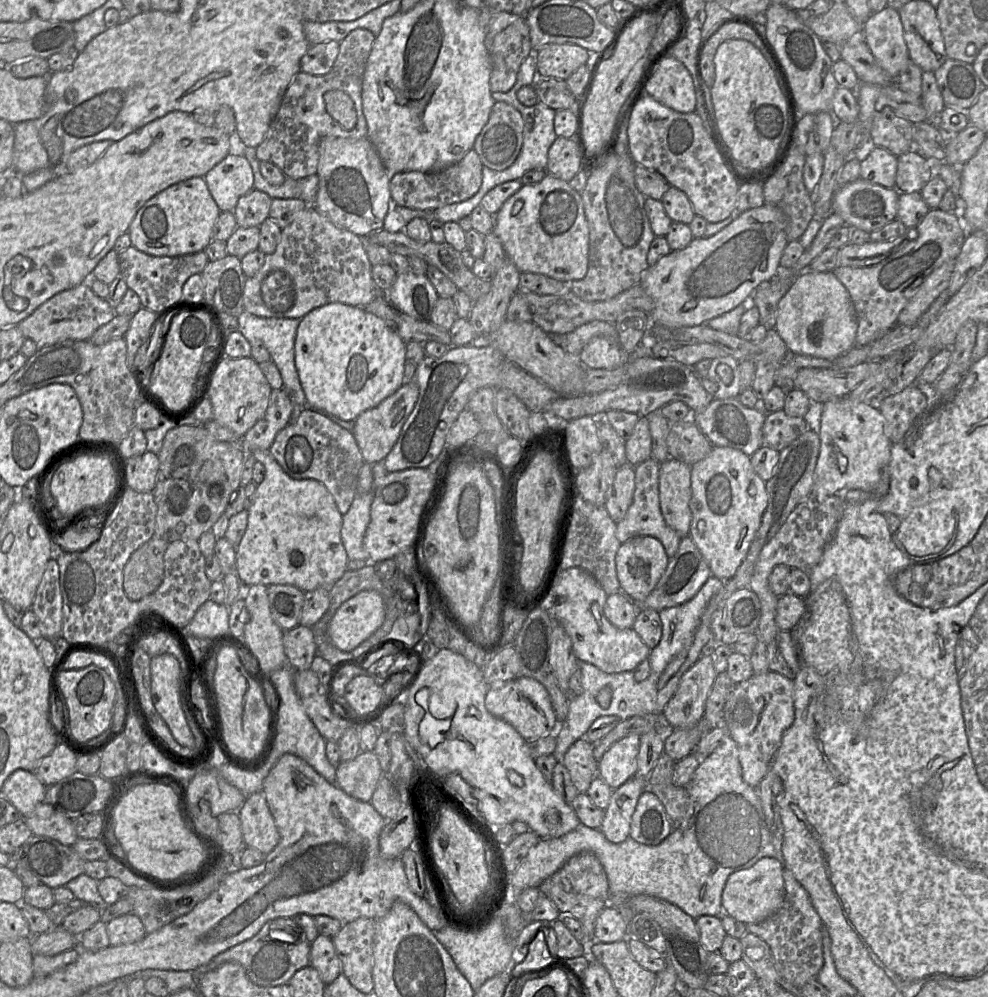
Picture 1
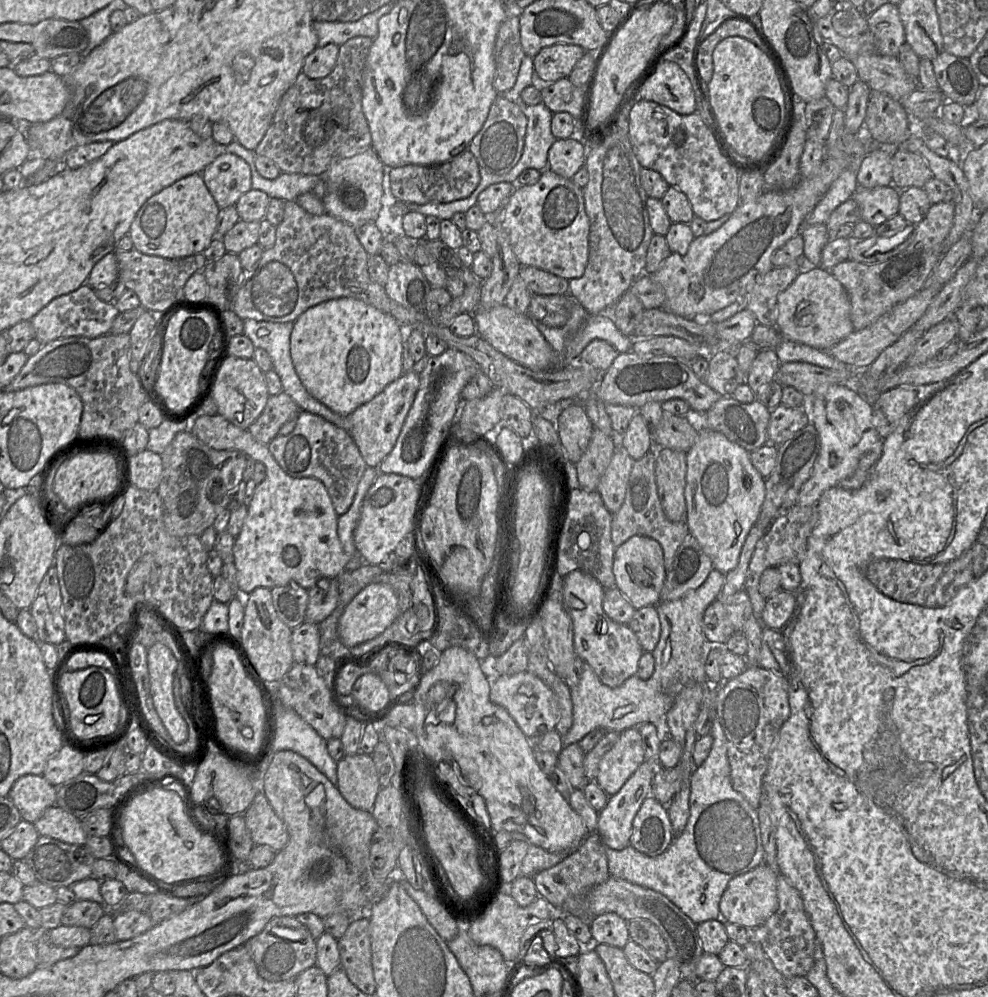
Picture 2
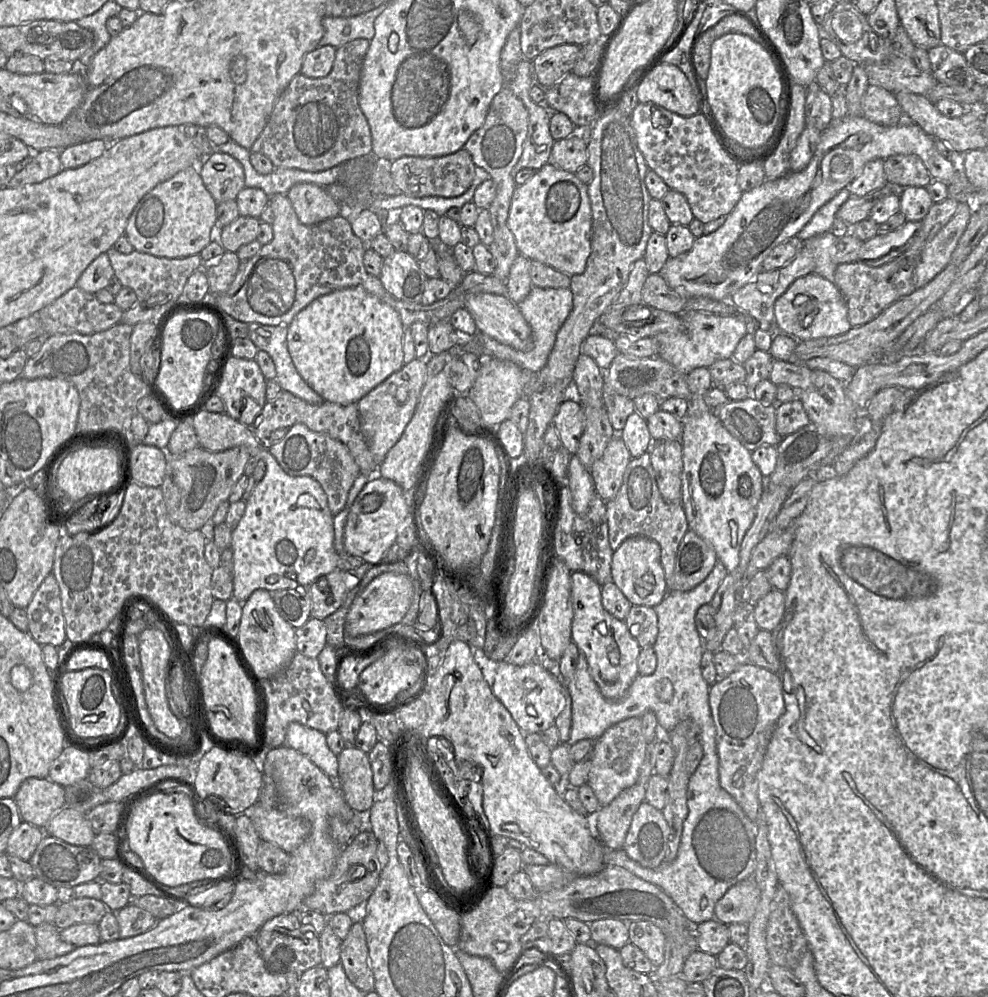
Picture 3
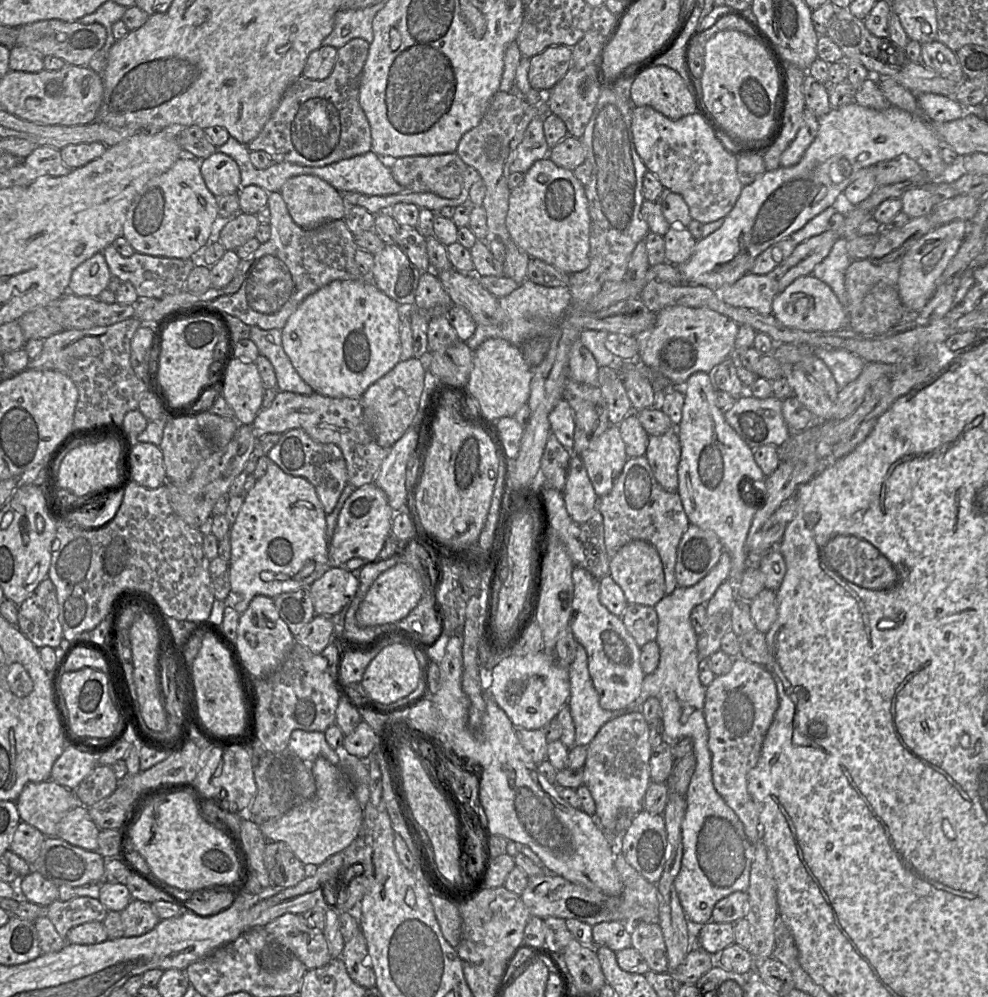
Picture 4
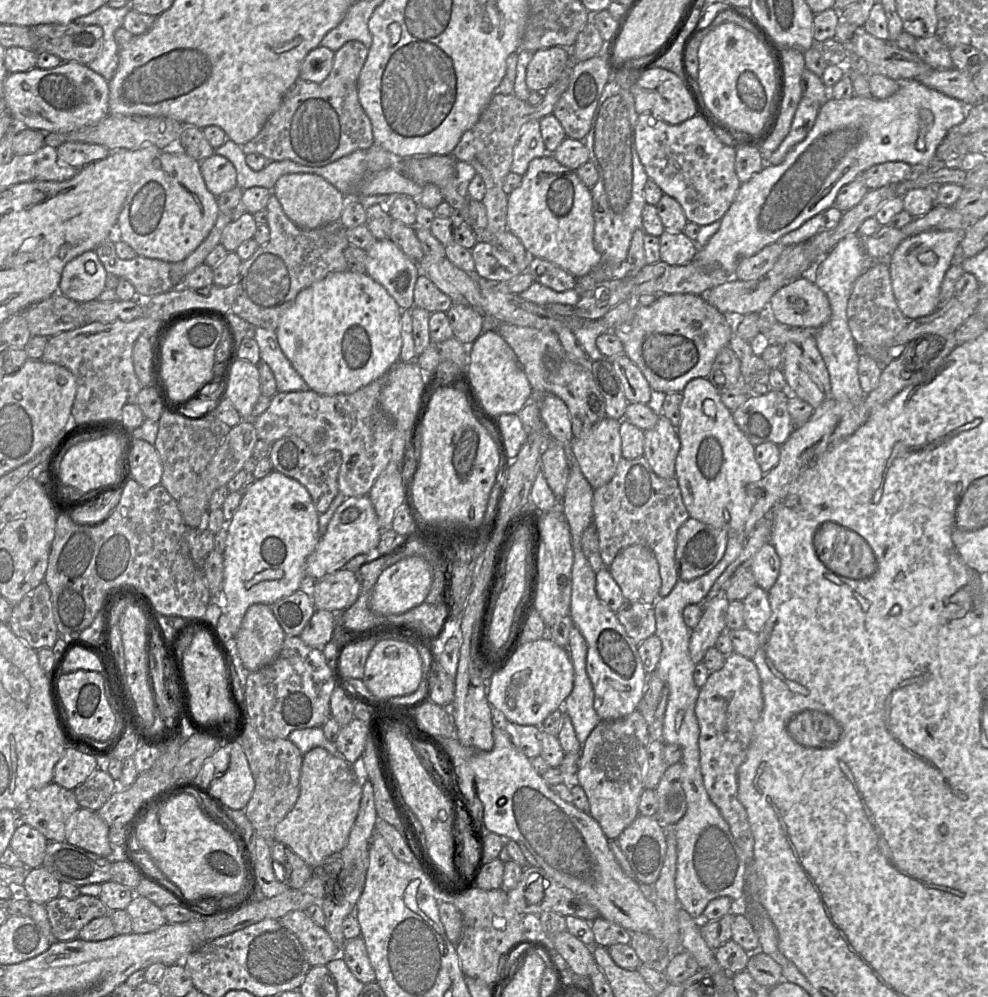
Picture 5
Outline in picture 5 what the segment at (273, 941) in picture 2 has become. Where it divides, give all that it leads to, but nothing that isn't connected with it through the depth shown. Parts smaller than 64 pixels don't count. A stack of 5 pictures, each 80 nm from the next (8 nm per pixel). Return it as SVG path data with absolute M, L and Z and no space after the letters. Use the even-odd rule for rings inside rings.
M291 911L278 921L298 938L311 967L326 966L340 955L341 947L333 942L324 927L318 926L304 911Z

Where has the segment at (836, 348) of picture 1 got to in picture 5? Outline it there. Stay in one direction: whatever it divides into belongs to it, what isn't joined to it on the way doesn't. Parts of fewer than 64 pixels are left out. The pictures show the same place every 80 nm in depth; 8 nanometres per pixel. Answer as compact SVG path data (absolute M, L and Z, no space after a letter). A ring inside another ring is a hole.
M801 276L771 297L768 313L783 325L815 331L830 320L831 307L812 277Z

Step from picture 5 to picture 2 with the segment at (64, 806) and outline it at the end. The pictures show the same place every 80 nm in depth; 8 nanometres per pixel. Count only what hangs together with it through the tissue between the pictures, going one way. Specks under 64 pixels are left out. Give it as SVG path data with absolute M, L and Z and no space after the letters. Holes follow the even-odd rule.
M27 774L19 777L13 783L7 797L18 809L21 815L21 820L34 823L43 815L46 809L55 805L56 788L50 784L42 775Z

